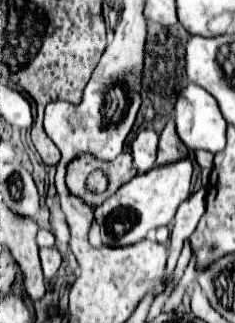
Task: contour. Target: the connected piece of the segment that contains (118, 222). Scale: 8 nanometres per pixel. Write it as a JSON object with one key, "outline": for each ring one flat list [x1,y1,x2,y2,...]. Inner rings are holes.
{"outline":[[187,157,187,159,179,159,179,163,169,163,165,167,153,167,151,171,143,175,135,175,115,195,111,195,101,207,95,209,95,221,101,227,103,243,105,245,133,245,145,239,149,231,155,231,161,225,169,225,171,219,175,217,177,207,191,195,191,173,193,173,193,163,191,163,191,157]]}

